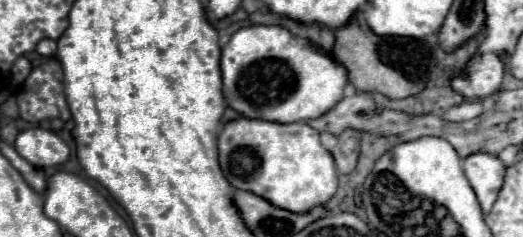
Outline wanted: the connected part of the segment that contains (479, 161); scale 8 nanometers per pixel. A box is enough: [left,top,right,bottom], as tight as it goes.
[462,153,504,213]

